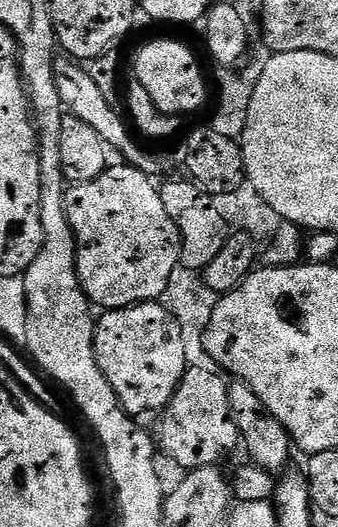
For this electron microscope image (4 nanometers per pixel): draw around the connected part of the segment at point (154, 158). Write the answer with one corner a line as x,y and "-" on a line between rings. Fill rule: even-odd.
58,56
53,63
55,64
55,84
59,84
59,100
62,107
72,117
83,120
85,124
95,128
95,132
99,132
99,136
103,136
106,147
113,152
118,150
125,157
122,159
128,165
134,166
136,170
142,170
144,174
157,176
161,170
160,156
152,154
151,151
144,150
140,146
142,143
135,137
134,131
131,129
130,123
123,117
122,111
120,114
116,110
118,107
114,103
108,102
102,92
99,92
99,87
91,80
88,69
65,56

